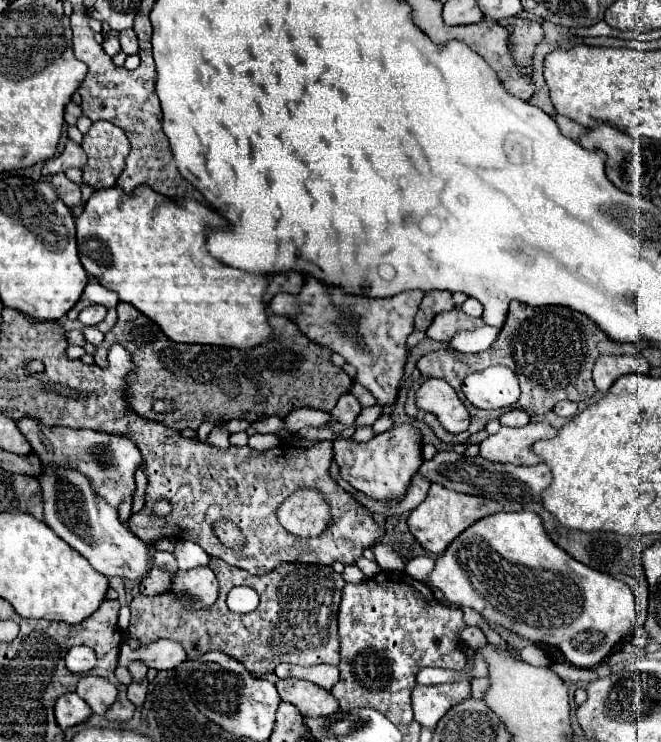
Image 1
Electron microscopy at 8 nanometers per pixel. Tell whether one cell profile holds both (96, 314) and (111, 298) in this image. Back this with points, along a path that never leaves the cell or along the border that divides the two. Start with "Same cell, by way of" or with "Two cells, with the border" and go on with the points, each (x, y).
Two cells, with the border (78, 319), (79, 313), (89, 305), (101, 304), (108, 308)

